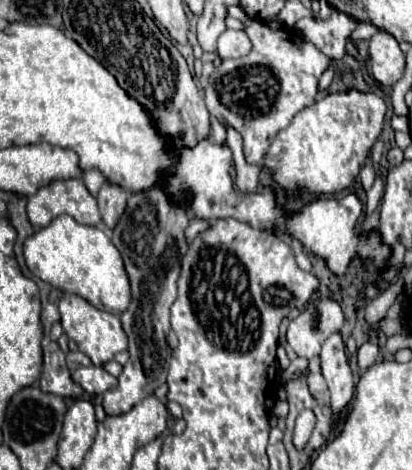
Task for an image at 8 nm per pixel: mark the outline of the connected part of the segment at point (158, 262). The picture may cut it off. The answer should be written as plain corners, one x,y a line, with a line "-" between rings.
154,187
144,193
130,195
126,213
114,227
112,243
122,253
126,273
130,277
132,301
120,315
124,333
130,341
130,359
124,365
118,387
104,393
104,411
118,415
130,411
142,397
154,393
154,389
166,381
170,347
166,335
170,331
170,305
176,299
176,279
180,273
180,259
188,251
184,229
188,225
186,211
178,205
170,205
166,193

